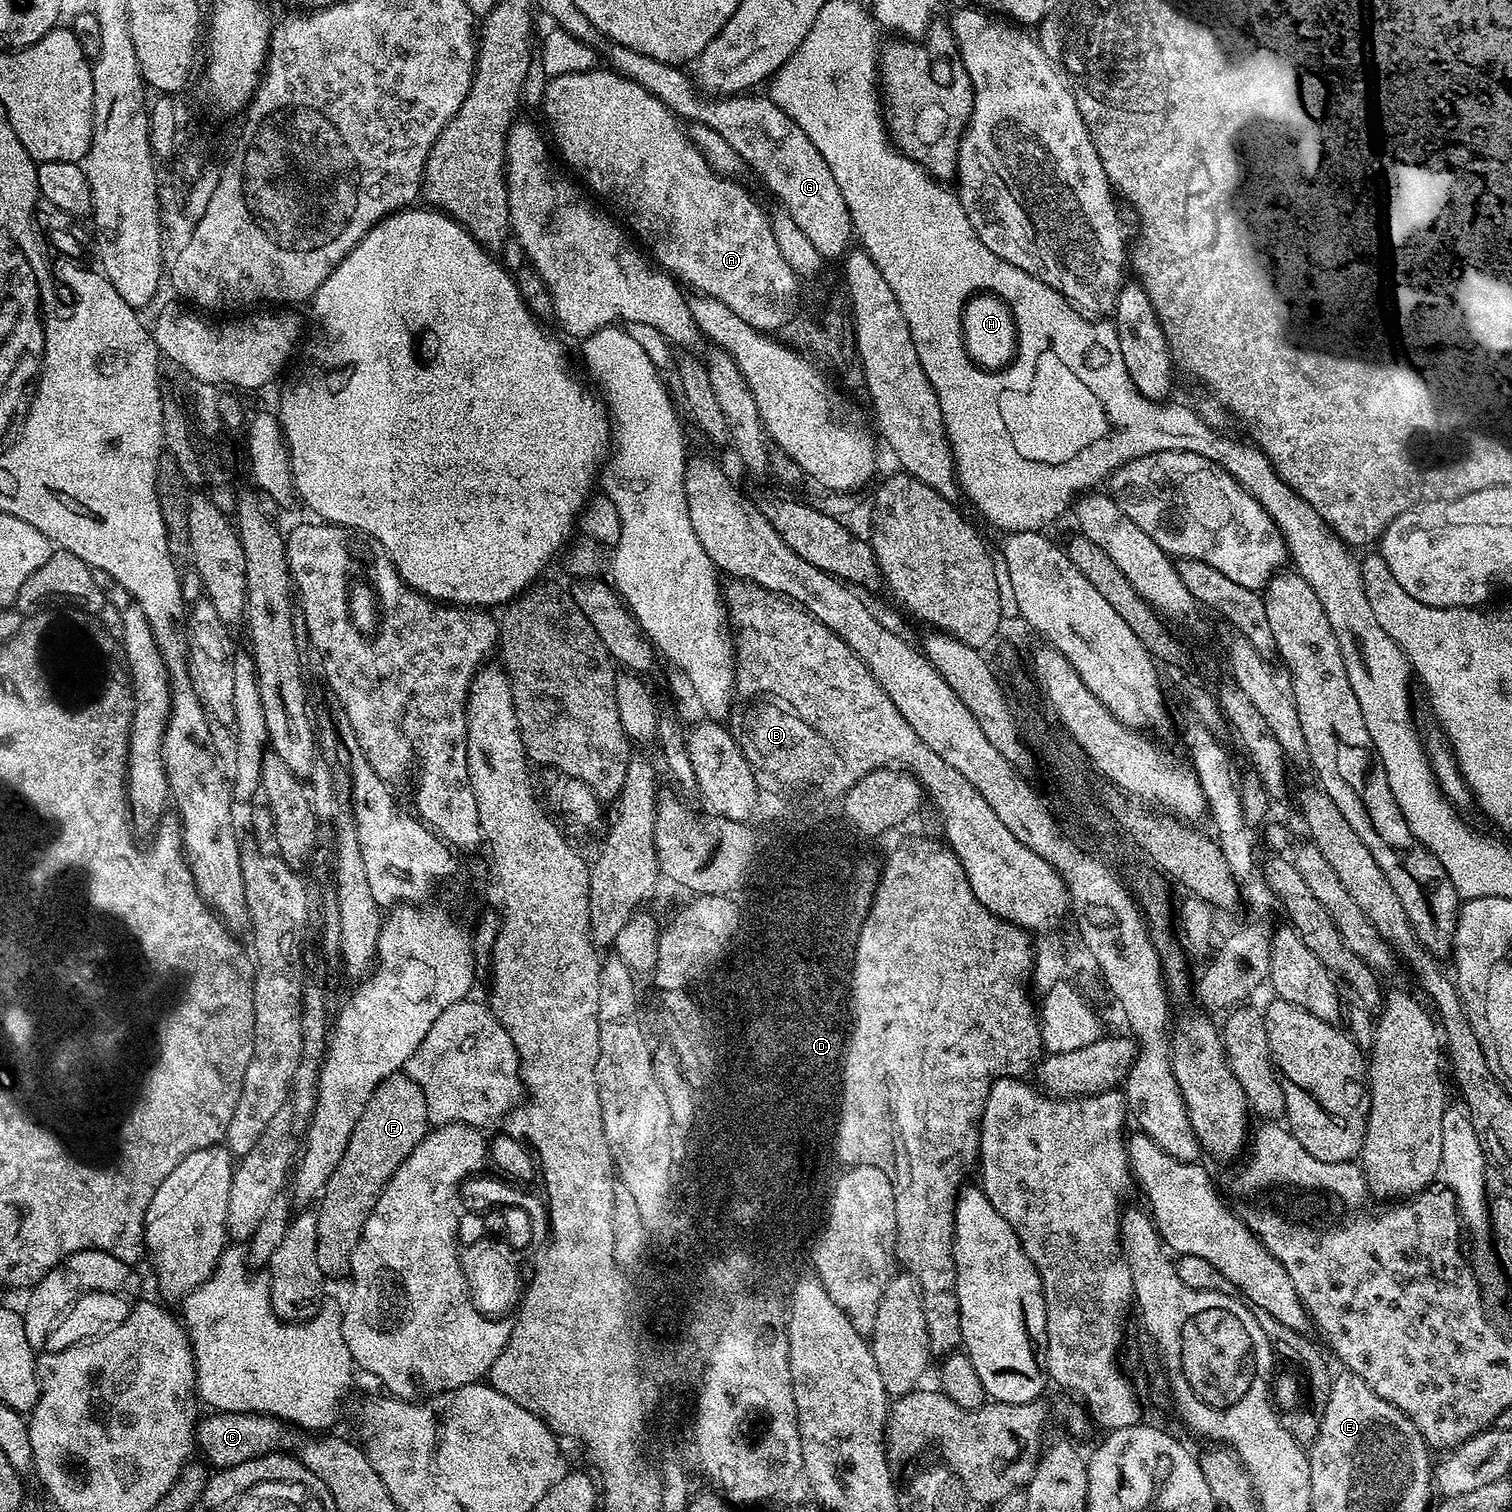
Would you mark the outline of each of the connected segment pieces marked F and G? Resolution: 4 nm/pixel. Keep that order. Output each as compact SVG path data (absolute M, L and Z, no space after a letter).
M397 1074L386 1078L374 1090L366 1110L362 1110L362 1118L356 1120L354 1130L350 1134L350 1142L342 1154L342 1162L330 1174L322 1195L319 1197L316 1221L318 1222L318 1266L326 1278L332 1276L347 1277L352 1271L352 1251L364 1229L373 1206L378 1202L382 1190L390 1182L390 1178L402 1166L402 1162L412 1153L414 1146L422 1142L422 1138L430 1131L430 1121L426 1110L426 1098L418 1086L407 1074Z
M612 44L609 49L607 63L612 71L631 80L636 80L638 86L642 86L642 90L654 94L654 98L662 101L681 121L705 124L717 131L733 147L741 161L745 165L749 164L764 179L765 186L780 199L781 206L779 207L810 238L811 245L815 250L818 250L818 254L825 261L830 262L830 260L838 259L851 244L854 244L854 229L850 210L846 206L846 198L842 198L842 190L838 190L838 182L834 182L834 174L830 174L830 166L826 166L826 158L822 158L818 146L814 146L814 142L810 142L810 138L806 138L806 134L802 134L802 126L798 126L794 120L791 120L775 102L768 99L767 95L737 94L721 96L716 99L705 98L703 95L696 96L698 88L690 79L689 73L688 76L684 73L683 67L658 62L646 54L638 54L621 44Z

